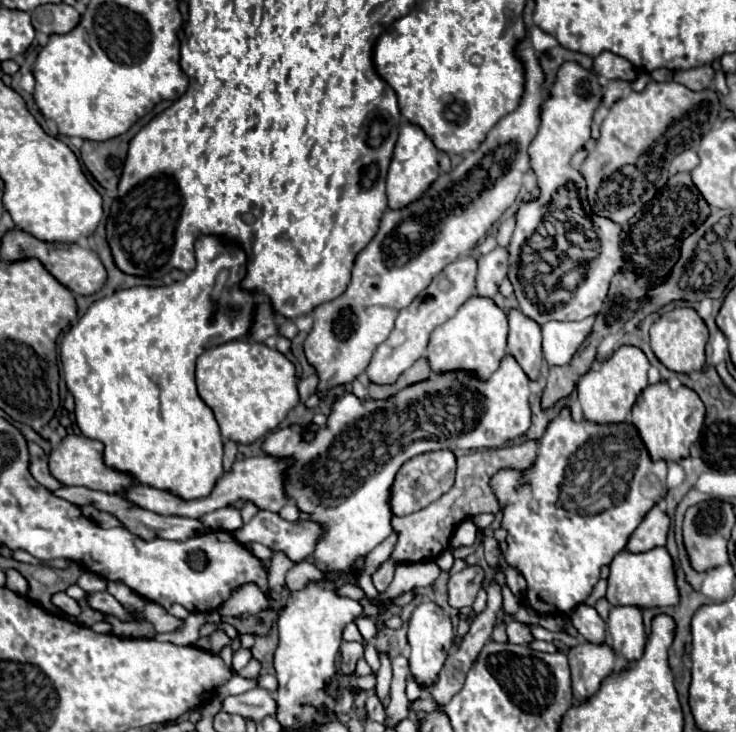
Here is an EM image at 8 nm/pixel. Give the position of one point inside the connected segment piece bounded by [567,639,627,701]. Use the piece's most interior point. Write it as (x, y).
(589, 663)

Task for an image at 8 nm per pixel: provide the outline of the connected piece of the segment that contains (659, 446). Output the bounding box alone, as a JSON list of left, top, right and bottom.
[631,381,705,461]

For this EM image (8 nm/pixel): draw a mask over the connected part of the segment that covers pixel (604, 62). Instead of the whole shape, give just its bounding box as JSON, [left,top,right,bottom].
[593,51,635,79]

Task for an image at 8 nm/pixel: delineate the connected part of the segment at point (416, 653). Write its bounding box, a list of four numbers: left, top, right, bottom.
[407,601,453,687]

